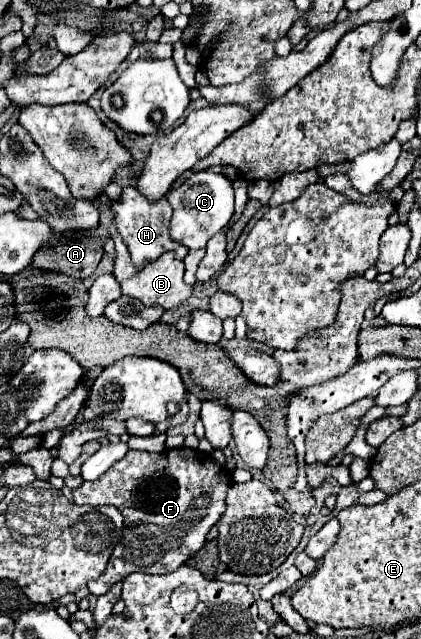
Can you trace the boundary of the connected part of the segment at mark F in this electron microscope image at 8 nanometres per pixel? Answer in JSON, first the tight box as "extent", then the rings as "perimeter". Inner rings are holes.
{"extent":[74,449,230,597],"perimeter":[[[164,449],[162,453],[148,451],[128,451],[124,459],[114,463],[100,479],[84,483],[74,489],[76,505],[114,505],[124,515],[124,545],[116,545],[104,573],[88,583],[92,595],[100,597],[110,591],[112,585],[122,581],[126,575],[140,571],[150,575],[164,575],[176,571],[188,557],[192,557],[206,541],[206,533],[220,519],[226,509],[226,489],[230,481],[226,471],[222,471],[208,453],[198,449]]]}

